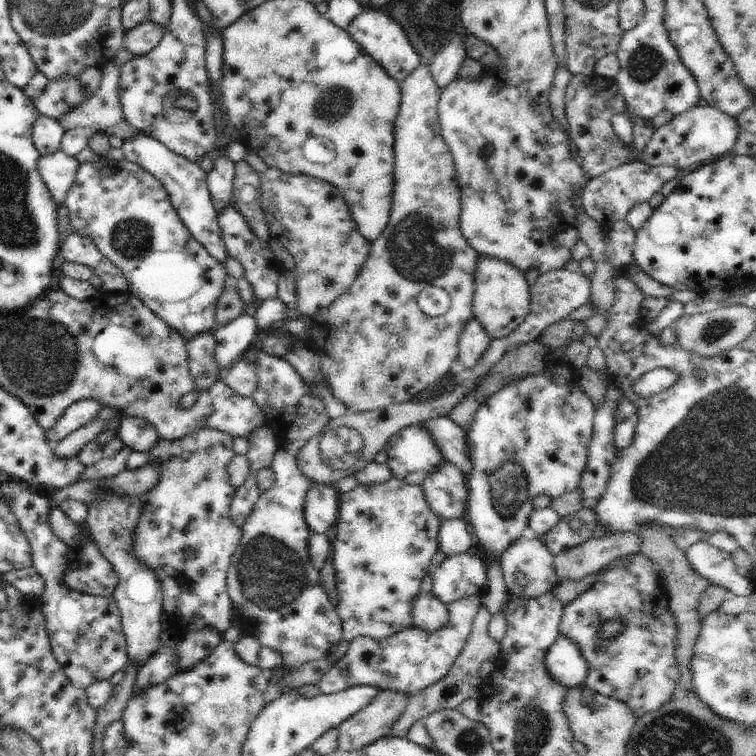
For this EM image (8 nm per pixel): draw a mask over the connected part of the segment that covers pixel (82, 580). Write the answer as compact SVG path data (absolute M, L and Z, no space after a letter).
M90 538L70 548L62 583L72 590L92 596L112 597L118 584L118 574L112 563L102 556L96 542Z

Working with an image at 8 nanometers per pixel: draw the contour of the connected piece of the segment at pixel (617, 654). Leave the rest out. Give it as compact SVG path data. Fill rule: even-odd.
M641 552L614 560L596 574L600 574L600 578L564 607L558 630L560 636L576 642L588 662L583 684L594 692L624 702L632 714L640 718L668 704L680 680L674 614L664 610L662 624L650 624L656 604L668 598L659 566ZM608 620L624 622L624 630L612 640L600 638L600 626Z

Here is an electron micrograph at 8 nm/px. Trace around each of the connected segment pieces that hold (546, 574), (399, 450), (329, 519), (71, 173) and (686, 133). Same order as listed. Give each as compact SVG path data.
M520 535L520 538L516 542L512 542L506 548L506 552L500 556L500 568L509 594L512 597L540 598L546 592L550 592L552 587L559 582L554 570L554 557L546 548L546 544L540 540L540 536L528 540Z
M414 424L393 434L384 446L383 451L387 454L387 465L394 477L404 480L409 485L421 485L428 474L437 471L440 464L445 461L440 448L436 446L432 434L424 428L423 424Z
M311 483L306 500L304 500L304 520L312 533L326 533L338 520L338 498L340 492L336 492L332 486L326 483Z
M60 150L56 154L41 156L38 159L38 172L58 205L66 200L78 167L76 157L68 156Z
M700 102L688 112L674 115L666 125L656 128L639 160L651 167L674 166L683 173L699 164L730 154L737 140L736 119L714 106Z

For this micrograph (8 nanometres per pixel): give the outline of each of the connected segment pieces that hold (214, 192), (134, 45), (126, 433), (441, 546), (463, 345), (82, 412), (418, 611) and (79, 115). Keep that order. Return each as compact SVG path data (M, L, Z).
M218 156L212 170L206 176L206 184L217 211L228 206L233 195L235 163L228 156Z
M143 22L129 30L123 38L123 47L132 52L133 58L148 54L164 36L165 28L156 22Z
M124 416L116 429L120 440L132 451L150 452L160 437L144 418Z
M460 519L442 520L438 537L438 550L447 556L464 554L472 544L468 522Z
M476 319L470 320L460 334L458 368L462 370L472 368L488 350L490 341L491 338L484 330L484 326Z
M94 399L81 400L71 404L60 416L59 422L44 432L44 438L48 440L50 448L54 450L61 440L92 421L102 408L102 404Z
M432 591L428 594L419 594L414 600L412 627L433 633L442 630L448 622L450 622L448 607L442 604Z
M106 62L102 69L103 77L98 92L90 100L78 104L76 108L68 110L68 114L57 119L64 132L89 126L99 126L106 130L124 120L124 111L118 98L121 66Z

